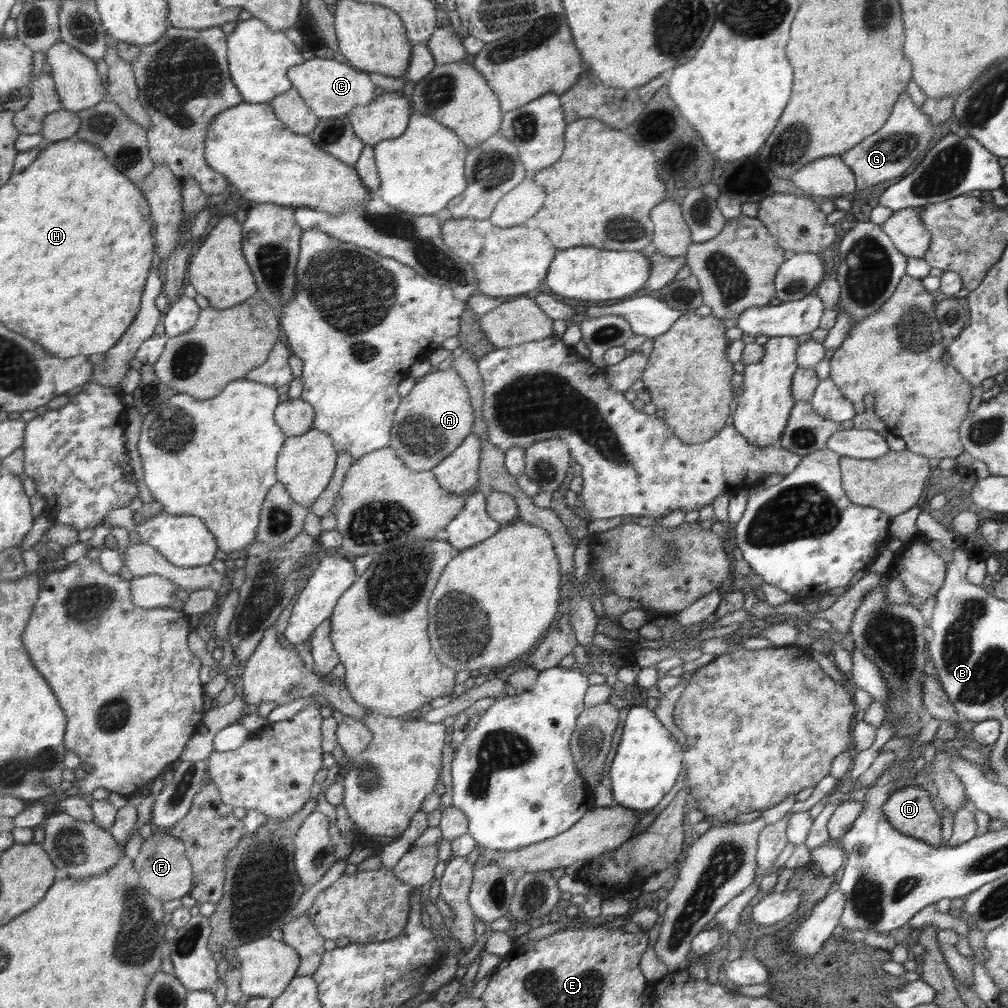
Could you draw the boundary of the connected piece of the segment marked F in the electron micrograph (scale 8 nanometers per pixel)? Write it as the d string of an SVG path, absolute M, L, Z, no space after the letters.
M154 829L153 835L145 840L135 865L144 886L164 902L184 898L195 889L195 871L187 855L187 843L175 837L168 829Z

